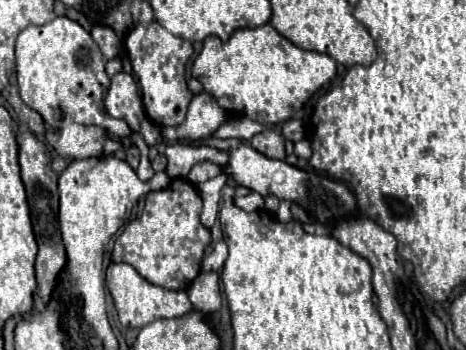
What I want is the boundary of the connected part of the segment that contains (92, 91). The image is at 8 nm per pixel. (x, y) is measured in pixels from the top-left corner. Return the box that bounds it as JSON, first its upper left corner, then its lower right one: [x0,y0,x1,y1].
[16,16,130,140]

